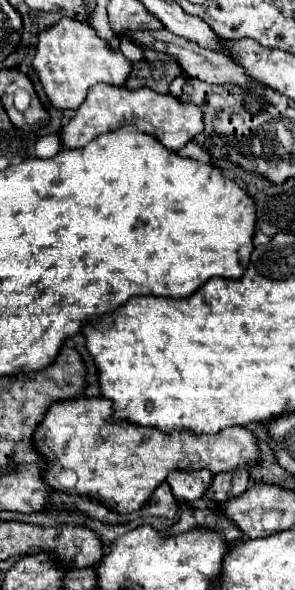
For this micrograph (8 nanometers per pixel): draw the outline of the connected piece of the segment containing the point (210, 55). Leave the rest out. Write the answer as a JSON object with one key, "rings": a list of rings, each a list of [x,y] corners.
{"rings":[[[165,28],[161,30],[146,30],[145,32],[126,32],[126,36],[132,38],[136,44],[142,44],[142,46],[148,46],[152,50],[166,52],[166,54],[174,56],[178,60],[178,64],[182,66],[182,70],[190,78],[198,78],[198,80],[204,80],[204,82],[210,82],[210,84],[234,84],[234,86],[238,86],[238,88],[242,88],[246,92],[256,84],[256,80],[252,80],[250,76],[244,76],[244,72],[240,72],[240,68],[236,68],[236,64],[232,64],[232,58],[228,58],[226,54],[204,50],[198,44],[188,42],[186,38],[170,34]]]}

